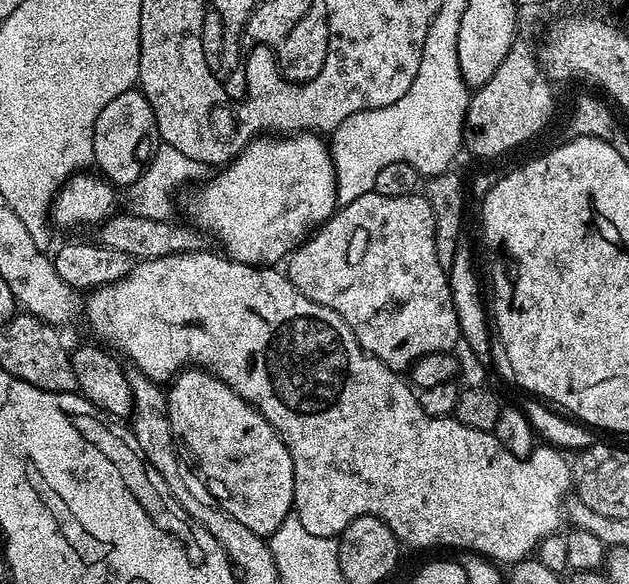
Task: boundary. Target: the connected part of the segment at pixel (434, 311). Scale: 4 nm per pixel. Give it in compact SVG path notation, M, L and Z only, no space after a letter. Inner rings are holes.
M374 192L365 196L357 196L348 206L339 206L335 213L314 231L306 240L299 243L291 251L285 262L285 273L290 282L295 285L308 298L341 316L345 324L353 332L353 336L361 344L361 348L367 354L372 354L377 360L381 360L389 369L396 372L406 371L418 358L426 354L432 354L438 350L444 352L454 351L455 345L460 345L461 337L457 318L457 308L454 307L448 282L448 271L441 268L437 260L437 248L435 247L435 213L429 204L429 200L422 193L414 192L403 196L383 196Z

